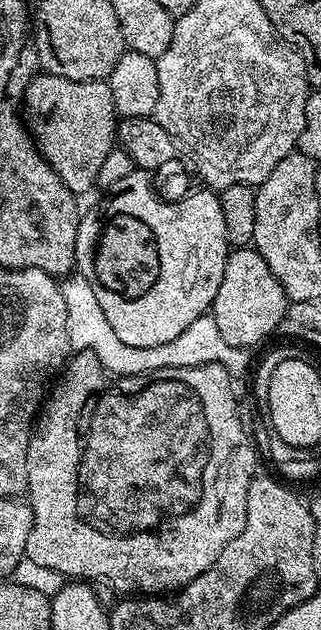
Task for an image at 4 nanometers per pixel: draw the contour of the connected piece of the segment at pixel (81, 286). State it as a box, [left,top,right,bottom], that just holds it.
[60,274,250,378]

